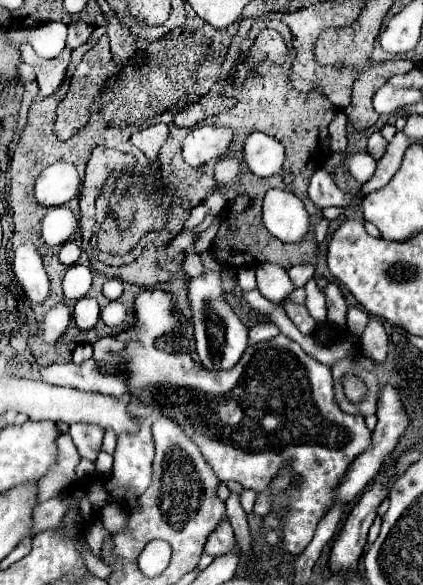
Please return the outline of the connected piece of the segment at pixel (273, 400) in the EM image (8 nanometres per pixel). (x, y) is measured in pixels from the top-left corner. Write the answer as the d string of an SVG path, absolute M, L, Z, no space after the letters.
M143 290L133 308L135 324L117 336L103 336L93 342L93 358L113 364L119 352L127 350L125 370L131 378L131 394L137 390L161 414L175 418L201 448L221 482L239 482L243 488L263 492L279 468L291 460L299 486L289 486L275 496L271 510L281 504L289 506L281 542L287 552L301 554L313 540L319 520L333 504L347 468L371 444L371 430L367 430L365 420L341 412L333 402L331 368L305 354L285 334L277 334L265 344L249 346L231 370L199 370L199 364L189 354L165 354L153 346L157 336L179 336L185 324L175 312L171 292Z

